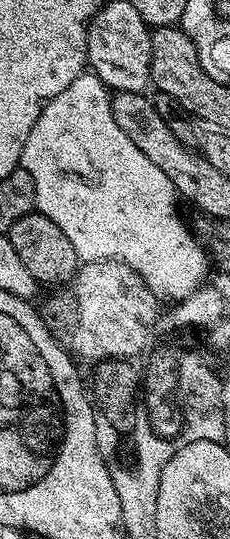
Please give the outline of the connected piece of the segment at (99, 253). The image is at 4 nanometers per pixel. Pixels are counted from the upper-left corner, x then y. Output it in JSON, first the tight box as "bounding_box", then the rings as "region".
{"bounding_box":[19,72,210,304],"region":[[[91,72],[80,74],[78,80],[74,80],[74,84],[70,84],[70,88],[66,88],[66,92],[58,92],[58,96],[54,96],[54,100],[46,103],[34,128],[30,128],[30,136],[26,136],[26,148],[22,148],[19,169],[28,172],[34,182],[35,209],[50,220],[54,220],[54,224],[58,224],[58,228],[62,228],[66,240],[70,240],[70,244],[74,244],[74,252],[81,263],[101,262],[103,258],[126,262],[130,264],[130,268],[136,270],[144,278],[153,293],[165,303],[168,301],[168,304],[183,301],[184,298],[190,297],[193,292],[205,285],[207,278],[204,277],[207,276],[208,270],[210,271],[208,252],[198,241],[197,235],[189,227],[188,231],[184,227],[183,220],[176,215],[176,202],[178,203],[176,185],[170,180],[170,176],[166,176],[166,172],[162,172],[162,168],[158,168],[158,164],[154,164],[154,160],[150,160],[150,156],[146,156],[146,152],[142,152],[142,148],[138,148],[138,144],[134,144],[134,140],[130,140],[130,136],[126,136],[126,132],[122,132],[122,128],[118,128],[118,120],[114,120],[112,111],[110,91],[96,74]]]}

